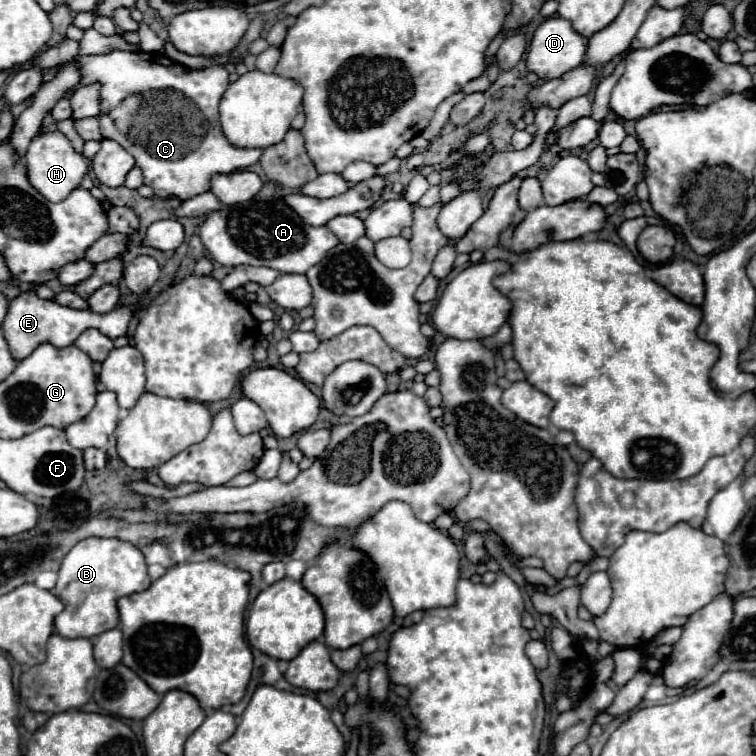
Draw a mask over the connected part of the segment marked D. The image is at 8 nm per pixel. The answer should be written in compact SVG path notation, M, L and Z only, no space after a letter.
M552 16L548 20L544 20L534 36L532 42L528 46L528 56L526 56L526 68L530 72L534 72L538 78L542 80L550 80L550 78L560 78L562 74L578 68L584 62L584 52L586 52L586 40L574 32L574 28L570 26L570 22L566 22L560 16Z

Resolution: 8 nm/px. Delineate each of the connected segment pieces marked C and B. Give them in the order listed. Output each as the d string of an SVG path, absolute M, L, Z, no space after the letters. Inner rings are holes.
M110 52L106 56L78 56L72 62L76 64L78 72L80 72L80 82L66 92L66 98L70 98L74 94L74 90L78 90L80 86L90 86L90 84L100 86L100 112L102 112L102 116L104 114L108 116L108 110L112 114L110 124L102 126L102 132L106 134L104 138L116 140L118 144L122 144L122 148L126 152L130 152L134 156L136 166L144 174L144 184L150 186L158 198L172 198L172 196L176 196L180 200L194 198L208 190L212 174L216 174L216 172L228 174L234 170L242 170L242 168L248 168L260 160L262 150L236 148L222 134L222 128L218 122L218 104L220 104L222 94L230 86L228 70L224 66L216 64L216 66L208 66L204 70L192 70L192 68L186 68L186 66L170 60L166 54L160 54L160 52L152 52L152 54L150 52ZM150 92L158 94L158 104L152 106L152 118L138 118L136 132L118 130L118 116L114 116L114 108L118 108L128 96L134 96L134 94L152 96Z
M88 538L78 542L64 558L58 570L54 594L62 600L64 610L54 618L52 634L64 638L92 638L118 626L116 600L134 592L148 590L150 578L142 552L130 542L116 538Z

